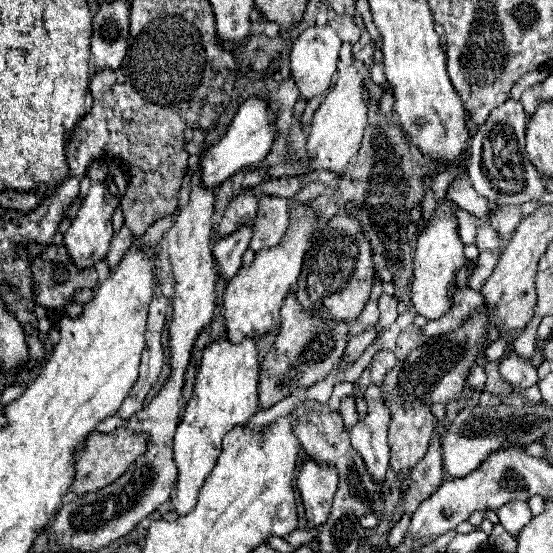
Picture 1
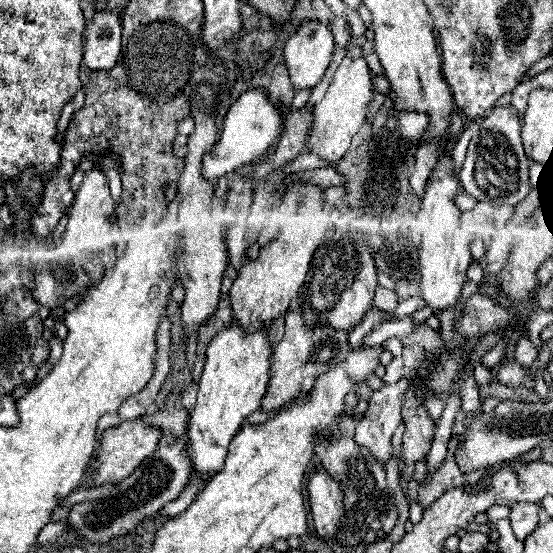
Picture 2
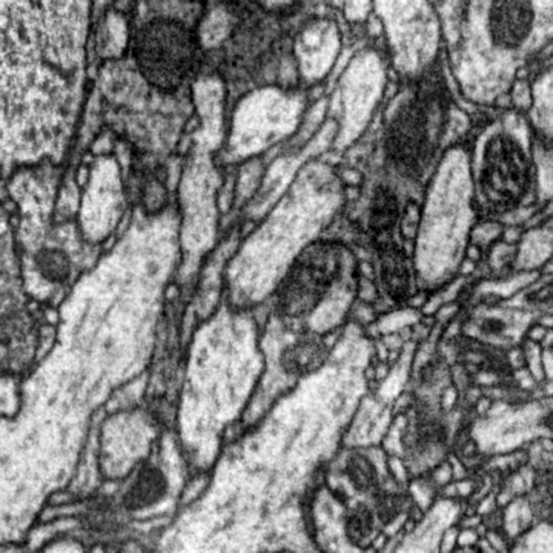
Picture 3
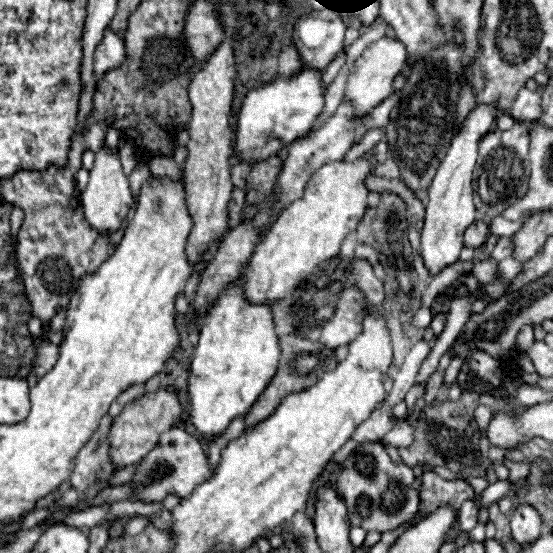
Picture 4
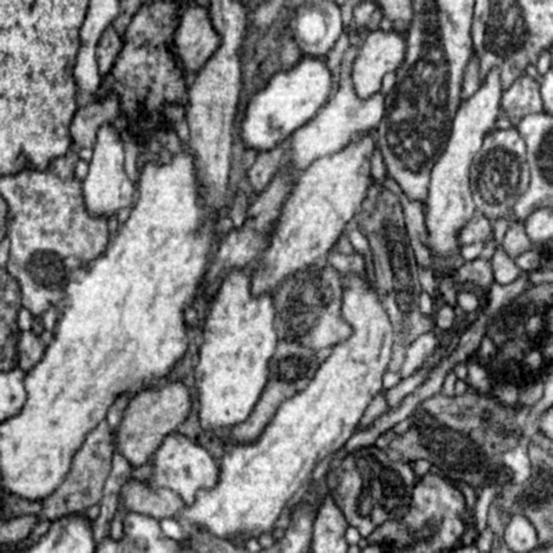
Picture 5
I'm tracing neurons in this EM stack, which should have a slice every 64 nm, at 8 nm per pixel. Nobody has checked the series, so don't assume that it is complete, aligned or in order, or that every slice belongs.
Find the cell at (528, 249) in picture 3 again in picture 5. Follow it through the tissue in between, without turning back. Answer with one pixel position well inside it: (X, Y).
(544, 225)

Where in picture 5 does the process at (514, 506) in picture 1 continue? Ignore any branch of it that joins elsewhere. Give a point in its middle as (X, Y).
(520, 536)

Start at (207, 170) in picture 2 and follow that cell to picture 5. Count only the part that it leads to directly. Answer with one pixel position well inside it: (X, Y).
(293, 97)

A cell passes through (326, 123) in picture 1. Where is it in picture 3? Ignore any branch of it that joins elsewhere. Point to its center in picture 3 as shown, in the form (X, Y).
(361, 87)

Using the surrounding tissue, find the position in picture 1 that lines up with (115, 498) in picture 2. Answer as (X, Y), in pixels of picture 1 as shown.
(109, 498)

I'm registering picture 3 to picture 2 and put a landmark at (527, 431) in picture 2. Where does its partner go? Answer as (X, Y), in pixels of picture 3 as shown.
(520, 427)

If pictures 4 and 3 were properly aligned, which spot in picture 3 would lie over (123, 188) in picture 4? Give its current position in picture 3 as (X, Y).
(122, 181)

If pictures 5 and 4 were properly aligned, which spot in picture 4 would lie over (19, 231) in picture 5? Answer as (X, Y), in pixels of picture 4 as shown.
(26, 235)

